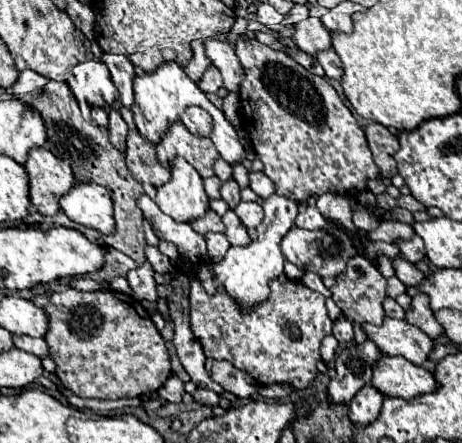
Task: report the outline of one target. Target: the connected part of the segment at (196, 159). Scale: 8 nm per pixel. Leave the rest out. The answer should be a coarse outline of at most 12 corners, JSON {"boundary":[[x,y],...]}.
{"boundary":[[174,122],[156,144],[162,166],[182,156],[202,178],[214,174],[218,152],[210,138]]}

